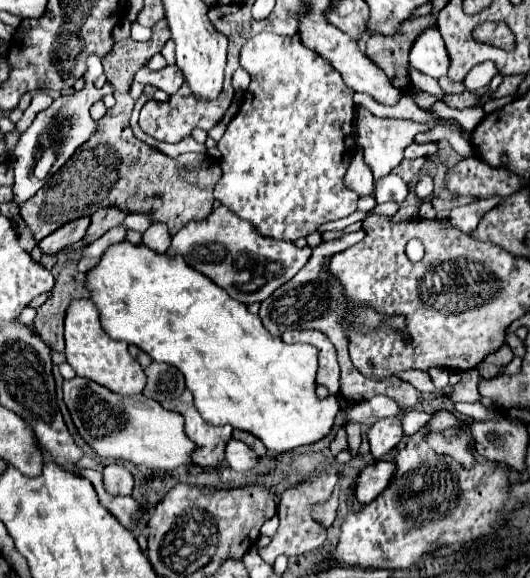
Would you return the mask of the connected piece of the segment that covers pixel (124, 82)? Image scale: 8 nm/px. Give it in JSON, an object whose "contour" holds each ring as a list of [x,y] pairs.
{"contour":[[[159,20],[153,26],[153,36],[147,42],[135,42],[131,38],[117,42],[111,52],[107,52],[107,56],[103,56],[102,65],[107,82],[114,86],[114,97],[116,104],[113,108],[109,108],[105,112],[103,118],[99,118],[97,122],[97,132],[93,136],[93,140],[85,142],[69,160],[67,164],[55,172],[47,186],[43,186],[31,200],[23,202],[21,206],[21,216],[27,222],[27,226],[31,228],[33,236],[39,240],[43,240],[45,236],[49,236],[51,232],[55,232],[59,226],[63,226],[65,222],[71,222],[75,218],[81,216],[91,216],[93,212],[97,212],[103,206],[117,206],[121,210],[127,212],[153,212],[153,220],[155,222],[165,222],[169,232],[175,234],[179,232],[187,222],[191,220],[201,220],[207,218],[213,210],[213,188],[219,182],[219,178],[223,176],[221,166],[215,158],[211,158],[209,154],[183,154],[175,160],[167,158],[165,154],[161,154],[159,150],[147,146],[145,142],[137,140],[131,126],[129,126],[129,116],[133,110],[133,100],[129,98],[129,90],[133,81],[133,77],[137,70],[157,52],[161,52],[163,44],[169,40],[169,28],[165,20]]]}

